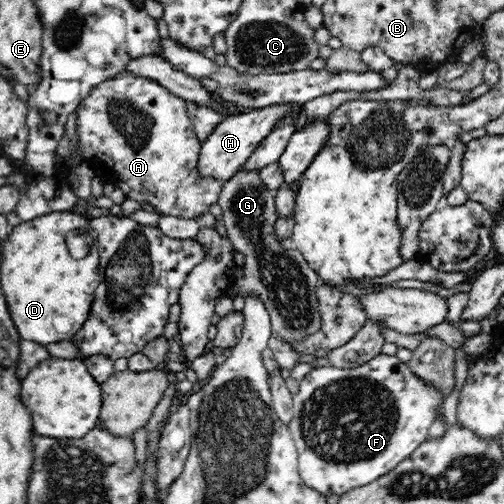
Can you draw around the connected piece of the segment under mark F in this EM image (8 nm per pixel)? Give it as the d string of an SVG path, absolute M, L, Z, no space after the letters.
M378 354L356 368L325 365L312 369L299 381L299 391L293 395L293 418L287 424L298 449L297 469L303 483L325 497L370 484L408 459L430 437L430 426L444 402L440 389L416 376L396 355Z

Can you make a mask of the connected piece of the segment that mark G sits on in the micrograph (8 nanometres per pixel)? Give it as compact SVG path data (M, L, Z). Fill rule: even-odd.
M238 169L233 177L230 177L220 191L217 204L222 208L221 221L226 228L227 239L231 242L234 252L244 254L244 265L236 269L237 278L233 284L238 287L240 297L258 297L262 305L266 307L270 315L272 335L276 335L282 341L292 345L296 342L308 339L320 331L321 313L317 298L317 289L320 286L319 276L310 269L304 255L295 249L284 249L280 241L274 239L274 224L279 219L276 205L274 204L275 193L260 179L256 169Z

